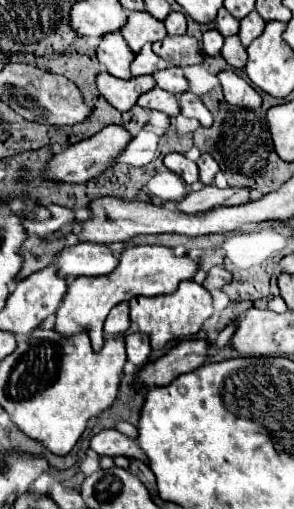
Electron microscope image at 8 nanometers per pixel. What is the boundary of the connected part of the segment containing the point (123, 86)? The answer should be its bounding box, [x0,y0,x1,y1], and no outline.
[97,72,155,112]

